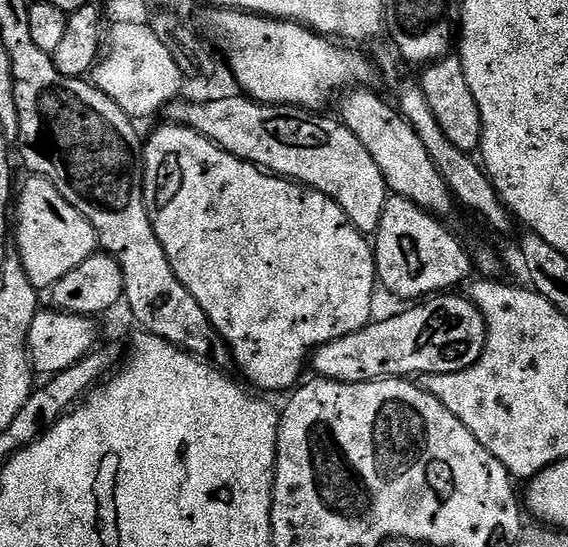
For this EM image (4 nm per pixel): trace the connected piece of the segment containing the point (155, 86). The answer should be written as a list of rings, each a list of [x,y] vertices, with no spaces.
[[[113,23],[111,29],[107,33],[107,50],[92,70],[92,84],[134,121],[159,113],[182,94],[185,80],[182,71],[155,36],[150,24]]]

